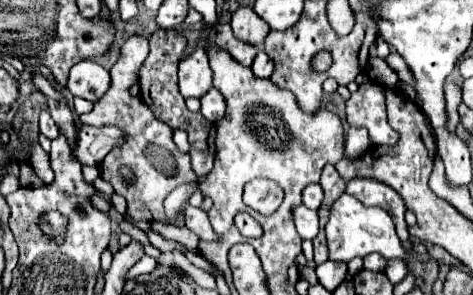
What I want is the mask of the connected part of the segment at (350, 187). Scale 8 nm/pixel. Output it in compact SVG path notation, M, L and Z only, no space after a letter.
M354 178L346 184L346 192L352 194L354 198L358 198L364 206L386 208L388 214L394 218L398 238L402 242L409 239L409 230L405 221L406 206L402 198L390 186L370 180L370 178Z

